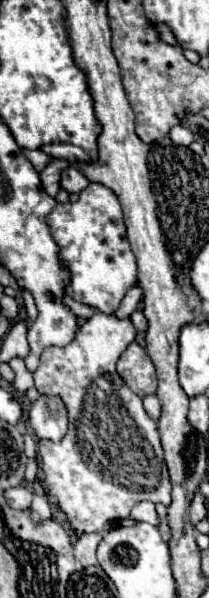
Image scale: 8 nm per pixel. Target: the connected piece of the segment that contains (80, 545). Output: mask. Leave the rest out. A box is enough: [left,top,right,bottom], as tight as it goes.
[73,522,118,568]

